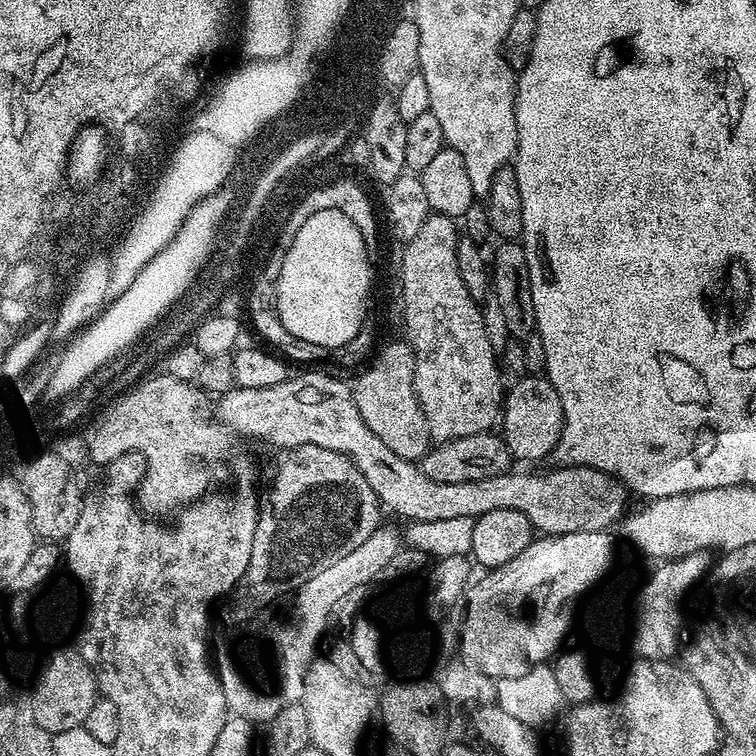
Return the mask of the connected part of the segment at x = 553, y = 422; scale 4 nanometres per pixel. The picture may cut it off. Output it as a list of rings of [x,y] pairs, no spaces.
[[[547,375],[524,376],[507,389],[502,409],[502,435],[513,461],[540,460],[544,455],[555,453],[556,443],[564,429],[562,398],[548,380]]]

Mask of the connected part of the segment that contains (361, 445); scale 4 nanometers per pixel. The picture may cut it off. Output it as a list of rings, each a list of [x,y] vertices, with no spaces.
[[[304,370],[298,376],[289,376],[275,386],[242,387],[233,386],[216,402],[216,416],[220,423],[225,424],[233,435],[256,438],[268,444],[291,450],[302,445],[323,446],[326,449],[338,450],[346,454],[362,470],[362,476],[380,499],[381,505],[400,516],[405,516],[408,522],[435,522],[448,518],[470,518],[475,520],[482,514],[490,514],[490,510],[518,510],[530,518],[533,529],[545,537],[575,534],[578,531],[607,532],[617,522],[623,521],[629,511],[628,499],[630,493],[620,481],[605,472],[593,468],[573,468],[571,466],[553,467],[553,472],[516,472],[509,470],[501,476],[482,478],[474,482],[438,482],[427,476],[419,463],[398,458],[366,422],[362,422],[362,414],[358,414],[358,406],[352,397],[349,383],[340,379],[316,372],[320,370]]]

